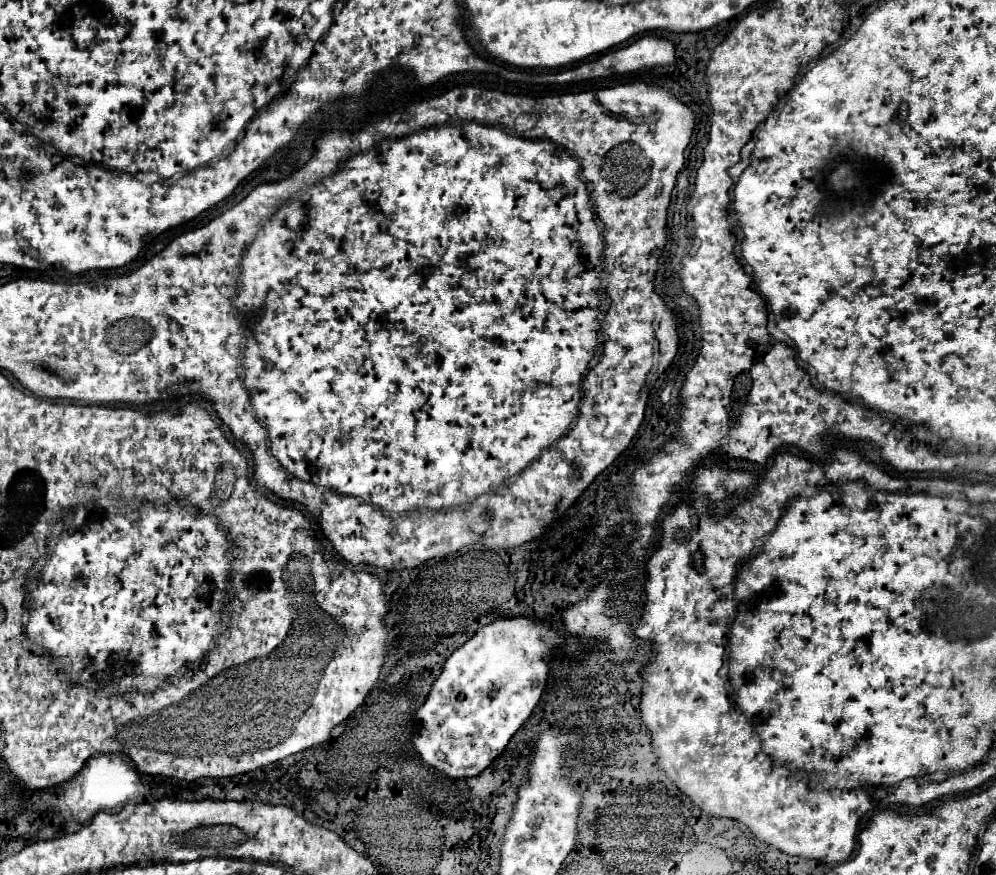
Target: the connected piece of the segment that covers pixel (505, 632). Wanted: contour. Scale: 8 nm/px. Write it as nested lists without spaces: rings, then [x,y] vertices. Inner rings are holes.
[[[514,618],[500,620],[484,626],[472,640],[460,646],[444,664],[442,674],[436,678],[424,704],[414,712],[414,718],[424,724],[422,736],[412,738],[420,760],[450,778],[472,778],[486,770],[494,758],[498,758],[514,732],[530,716],[538,704],[548,678],[548,660],[552,650],[562,644],[558,632],[550,630],[548,624],[536,624],[532,620]]]

